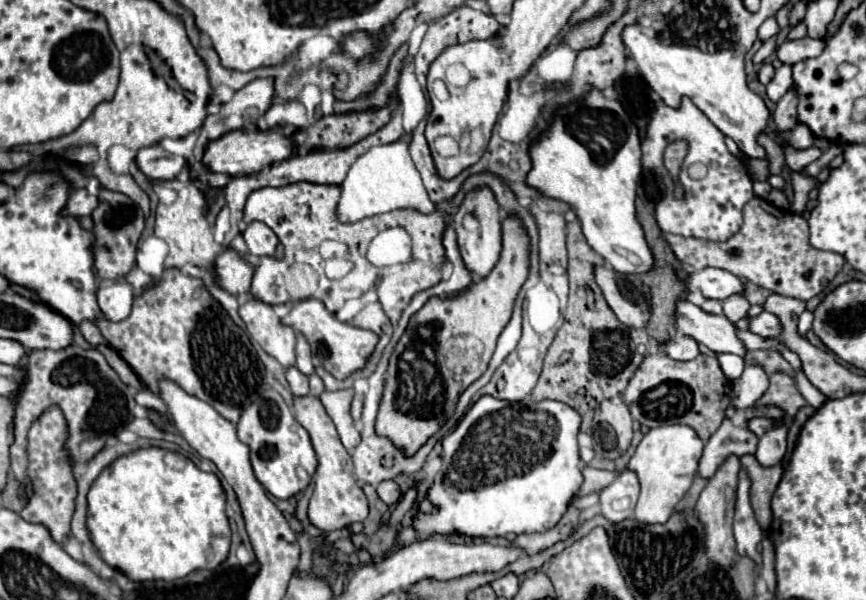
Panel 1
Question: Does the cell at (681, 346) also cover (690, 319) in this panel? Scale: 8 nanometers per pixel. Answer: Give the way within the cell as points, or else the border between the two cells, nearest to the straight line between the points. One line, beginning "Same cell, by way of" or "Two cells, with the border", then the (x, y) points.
Two cells, with the border (678, 332), (683, 333), (683, 335), (686, 335), (687, 337), (692, 337), (702, 347)

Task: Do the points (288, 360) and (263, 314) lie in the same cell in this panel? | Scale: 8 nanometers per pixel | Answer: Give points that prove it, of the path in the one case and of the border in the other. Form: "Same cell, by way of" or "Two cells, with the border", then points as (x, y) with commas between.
Same cell, by way of (273, 337)

